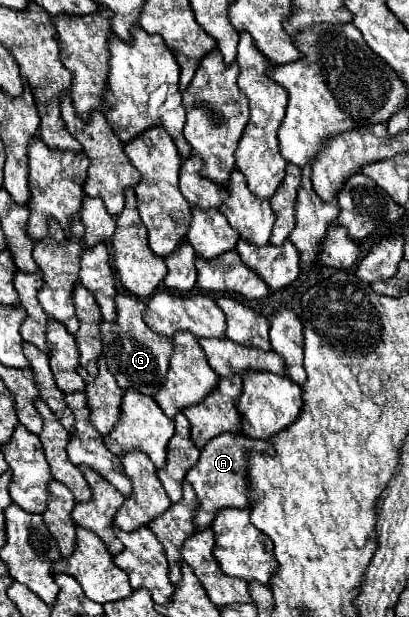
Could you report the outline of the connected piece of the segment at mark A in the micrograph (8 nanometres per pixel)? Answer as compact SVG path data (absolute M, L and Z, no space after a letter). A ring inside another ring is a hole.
M244 432L240 434L220 434L216 438L212 438L212 442L208 442L208 446L204 446L204 450L200 450L200 458L198 464L194 468L188 470L186 478L188 482L194 486L196 496L200 506L196 508L198 512L194 514L194 522L196 528L204 530L212 526L214 514L220 508L250 508L248 502L248 484L244 482L244 470L246 470L246 450L256 450L258 446L254 446L254 440L248 438Z

